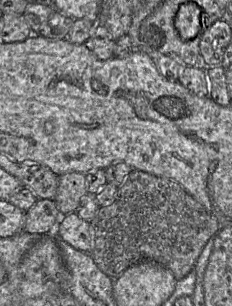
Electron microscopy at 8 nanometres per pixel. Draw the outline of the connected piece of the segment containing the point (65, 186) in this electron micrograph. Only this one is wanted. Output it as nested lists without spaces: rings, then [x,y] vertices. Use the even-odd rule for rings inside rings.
[[[69,172],[58,176],[58,186],[54,201],[60,215],[76,212],[81,198],[86,194],[85,174]]]

